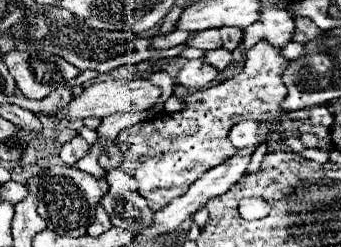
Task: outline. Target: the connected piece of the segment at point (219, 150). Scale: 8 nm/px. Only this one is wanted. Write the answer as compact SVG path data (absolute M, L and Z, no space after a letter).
M259 41L247 51L243 73L209 89L201 89L193 95L187 95L187 109L179 113L157 117L153 121L141 121L123 129L117 135L117 147L123 153L119 169L137 181L139 195L149 201L149 207L153 211L159 211L169 205L171 199L185 195L189 185L197 177L233 155L235 147L231 145L227 135L235 123L243 119L270 123L287 119L308 119L308 108L298 111L301 117L296 117L297 112L286 112L285 116L285 111L279 109L287 89L281 83L281 75L287 63L289 61L279 55L277 47Z

